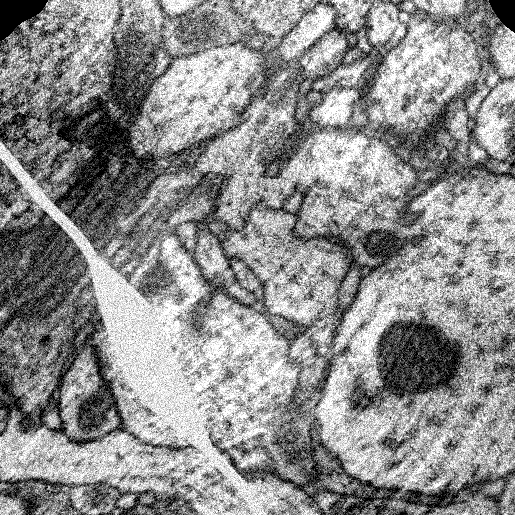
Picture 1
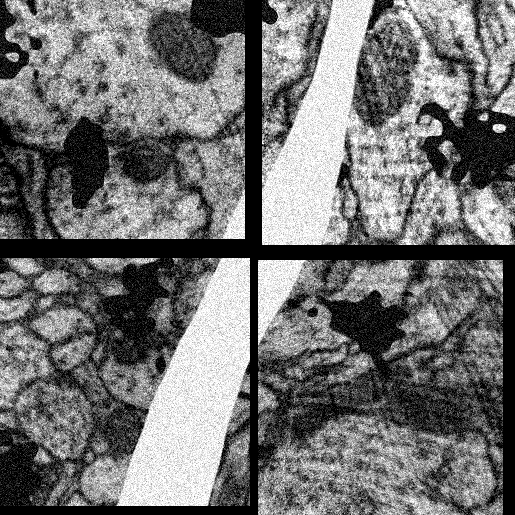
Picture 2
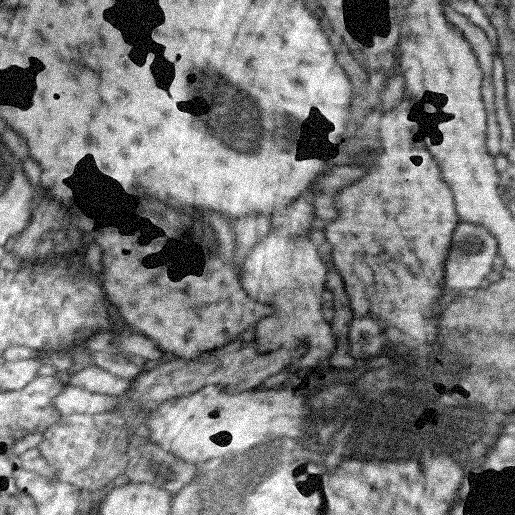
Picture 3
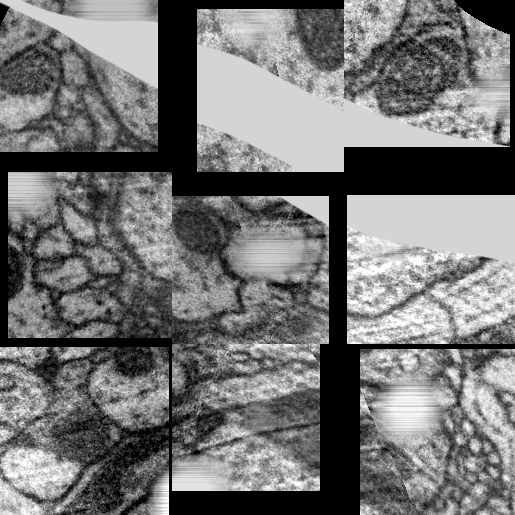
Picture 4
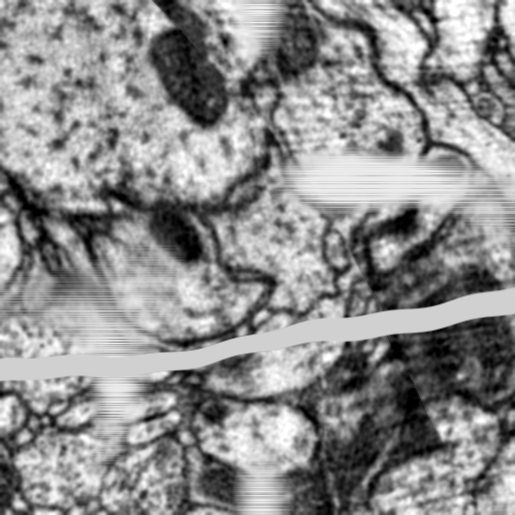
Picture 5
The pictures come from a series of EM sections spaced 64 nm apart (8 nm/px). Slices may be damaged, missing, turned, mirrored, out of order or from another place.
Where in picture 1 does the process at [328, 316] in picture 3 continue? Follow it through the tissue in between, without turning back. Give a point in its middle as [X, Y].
[247, 281]

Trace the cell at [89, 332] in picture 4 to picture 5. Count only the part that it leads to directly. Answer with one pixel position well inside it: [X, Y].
[140, 433]

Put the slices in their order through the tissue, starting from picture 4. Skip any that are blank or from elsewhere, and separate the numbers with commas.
4, 2, 5, 1, 3

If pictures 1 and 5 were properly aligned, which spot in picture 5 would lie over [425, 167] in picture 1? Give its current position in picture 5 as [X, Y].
[85, 249]

